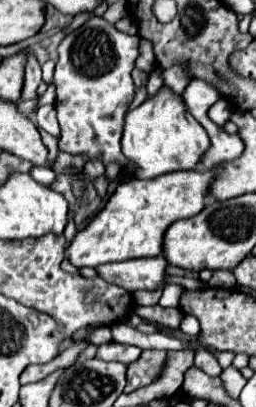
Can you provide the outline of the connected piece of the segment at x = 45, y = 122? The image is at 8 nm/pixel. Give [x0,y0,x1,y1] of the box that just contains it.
[35,106,59,136]

